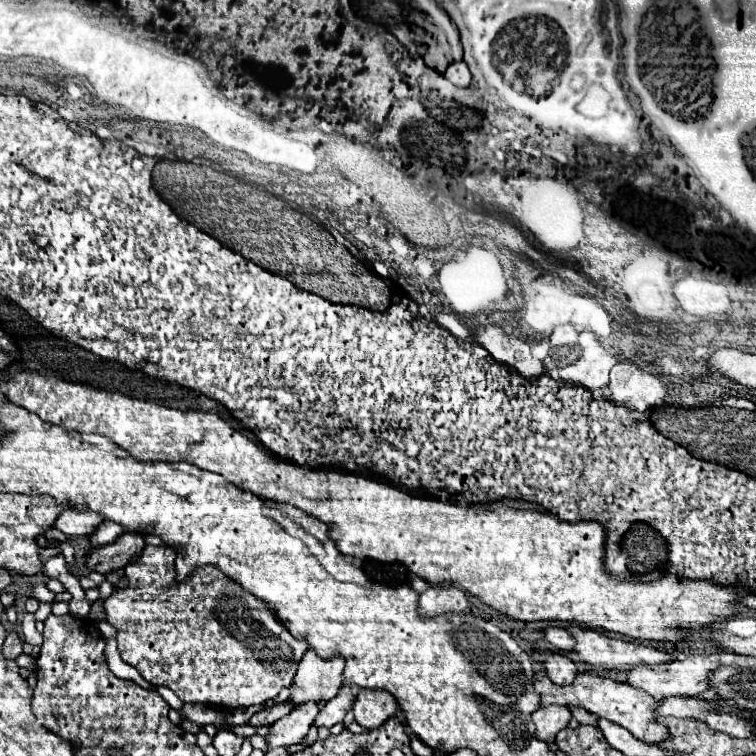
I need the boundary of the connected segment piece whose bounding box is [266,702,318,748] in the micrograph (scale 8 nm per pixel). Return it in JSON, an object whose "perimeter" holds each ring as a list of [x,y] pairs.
{"perimeter":[[[306,702],[294,708],[294,712],[290,712],[288,716],[274,722],[270,726],[270,734],[266,736],[268,748],[280,748],[280,746],[288,748],[288,746],[300,744],[302,738],[308,734],[316,714],[318,714],[318,704]]]}

